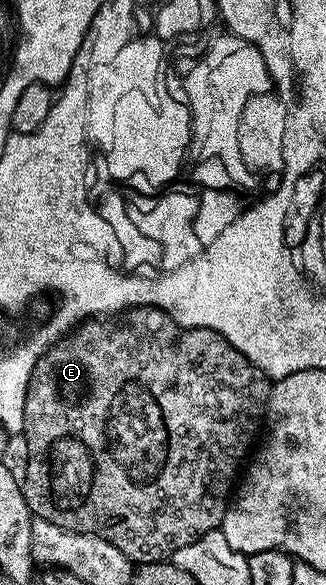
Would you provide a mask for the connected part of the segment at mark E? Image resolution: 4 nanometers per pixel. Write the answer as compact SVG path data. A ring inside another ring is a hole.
M146 306L128 308L126 312L116 312L102 318L85 320L79 327L71 329L67 335L60 336L58 342L52 344L49 350L45 350L45 354L41 354L29 378L21 433L22 439L27 439L27 469L24 470L23 476L21 472L21 487L25 502L38 519L48 520L74 532L88 532L105 538L105 542L117 546L117 550L121 550L121 554L125 554L136 565L168 559L174 552L181 550L181 546L189 546L206 532L214 532L222 525L227 505L232 499L233 489L237 484L237 477L248 459L247 451L250 450L255 435L258 432L260 435L261 425L267 414L267 403L271 397L271 386L272 381L266 374L257 366L253 366L253 362L249 362L249 358L245 358L245 354L238 352L224 336L209 328L183 328L168 312L162 312L160 308ZM125 390L139 390L149 398L149 402L155 408L159 408L159 420L161 420L161 432L163 432L161 440L153 436L153 440L149 438L151 444L147 446L147 440L143 440L143 436L139 438L137 430L135 430L135 438L133 438L133 432L121 432L121 430L111 434L103 432L101 426L107 422L111 424L109 416L117 418L119 412L123 412L115 406L115 402L119 402Z

